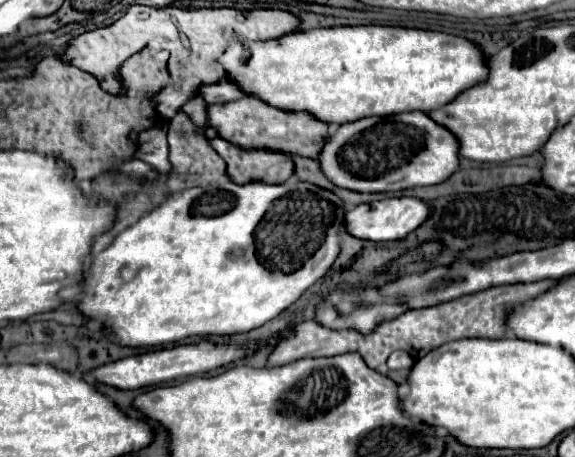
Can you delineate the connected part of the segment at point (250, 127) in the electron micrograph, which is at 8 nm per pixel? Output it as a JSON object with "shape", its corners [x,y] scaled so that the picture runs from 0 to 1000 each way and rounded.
{"shape":[[[419,214],[391,228],[363,228],[360,236],[360,258],[363,271],[377,284],[377,293],[402,311],[412,315],[416,324],[430,328],[475,328],[475,333],[492,333],[499,341],[530,341],[530,346],[551,346],[558,333],[558,319],[565,315],[569,302],[569,271],[544,263],[544,254],[530,254],[527,245],[492,245],[478,241],[454,219],[440,214]]]}

